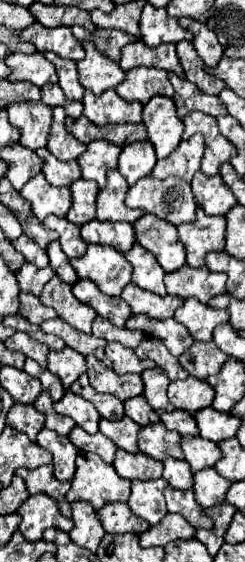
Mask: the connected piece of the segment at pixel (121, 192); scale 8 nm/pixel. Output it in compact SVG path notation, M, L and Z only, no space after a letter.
M108 171L108 183L106 187L98 193L96 201L96 219L100 221L126 221L134 223L144 215L140 209L128 209L124 205L124 197L128 191L126 179L116 171Z

